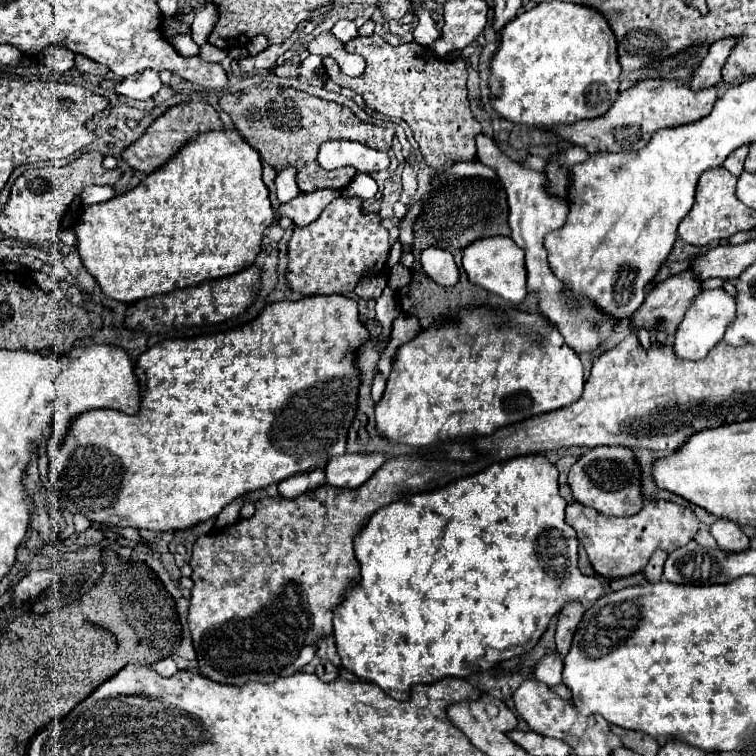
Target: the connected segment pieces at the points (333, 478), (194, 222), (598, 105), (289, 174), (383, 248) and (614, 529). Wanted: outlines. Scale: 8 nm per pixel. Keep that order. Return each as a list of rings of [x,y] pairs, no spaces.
[[[372,453],[372,455],[340,455],[340,457],[330,457],[330,461],[324,467],[326,475],[326,485],[338,487],[338,489],[356,489],[362,483],[366,483],[376,469],[382,467],[384,463],[382,453]]]
[[[224,129],[198,135],[138,187],[106,203],[86,207],[74,229],[76,249],[82,265],[98,281],[106,297],[134,303],[144,297],[166,295],[174,289],[188,289],[204,281],[222,279],[250,267],[262,249],[264,229],[272,223],[274,215],[268,189],[262,181],[258,151],[252,149],[240,133]]]
[[[566,1],[540,3],[516,15],[516,19],[508,21],[500,31],[500,45],[490,57],[490,105],[506,121],[544,129],[602,117],[618,97],[622,69],[616,59],[616,41],[606,19],[596,9]]]
[[[286,167],[280,173],[276,173],[276,177],[274,177],[276,197],[278,197],[280,203],[288,203],[296,195],[300,195],[300,189],[296,185],[296,175],[294,173],[296,173],[294,167]]]
[[[338,197],[322,211],[314,223],[306,227],[294,227],[294,235],[288,243],[290,289],[304,295],[346,295],[354,291],[362,277],[380,275],[386,269],[390,251],[388,231],[376,213],[364,215],[360,205],[362,201],[358,197]]]
[[[668,501],[646,503],[636,515],[630,517],[606,517],[590,507],[572,503],[566,509],[566,523],[576,529],[594,571],[608,579],[640,573],[656,549],[672,553],[692,541],[698,531],[696,515],[688,507],[680,507]]]

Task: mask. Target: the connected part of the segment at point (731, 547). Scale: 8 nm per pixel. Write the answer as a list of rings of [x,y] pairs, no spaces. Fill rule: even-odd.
[[[726,519],[714,521],[712,527],[710,527],[710,533],[716,539],[718,547],[724,549],[724,551],[734,551],[736,553],[736,551],[750,549],[750,539],[732,521],[726,521]]]

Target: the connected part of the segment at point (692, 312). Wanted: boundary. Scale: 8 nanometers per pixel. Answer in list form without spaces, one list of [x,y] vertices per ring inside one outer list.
[[[710,289],[702,291],[692,305],[686,309],[682,323],[676,329],[676,339],[674,339],[674,355],[680,359],[704,359],[708,351],[722,341],[722,333],[726,331],[726,325],[734,319],[734,299],[724,291],[724,289]]]

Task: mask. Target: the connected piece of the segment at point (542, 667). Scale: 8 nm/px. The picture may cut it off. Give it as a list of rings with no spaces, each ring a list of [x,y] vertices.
[[[546,655],[536,665],[532,677],[546,685],[560,685],[562,683],[562,659],[558,659],[556,655]]]

